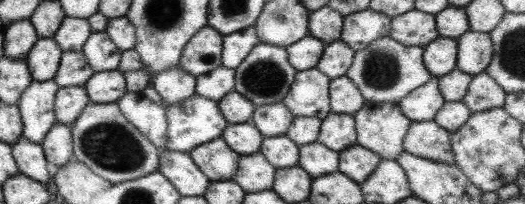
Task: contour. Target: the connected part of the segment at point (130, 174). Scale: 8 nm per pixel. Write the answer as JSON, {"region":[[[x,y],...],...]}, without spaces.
{"region":[[[89,102],[70,127],[72,158],[111,184],[136,180],[158,169],[160,150],[122,116],[116,103]]]}

